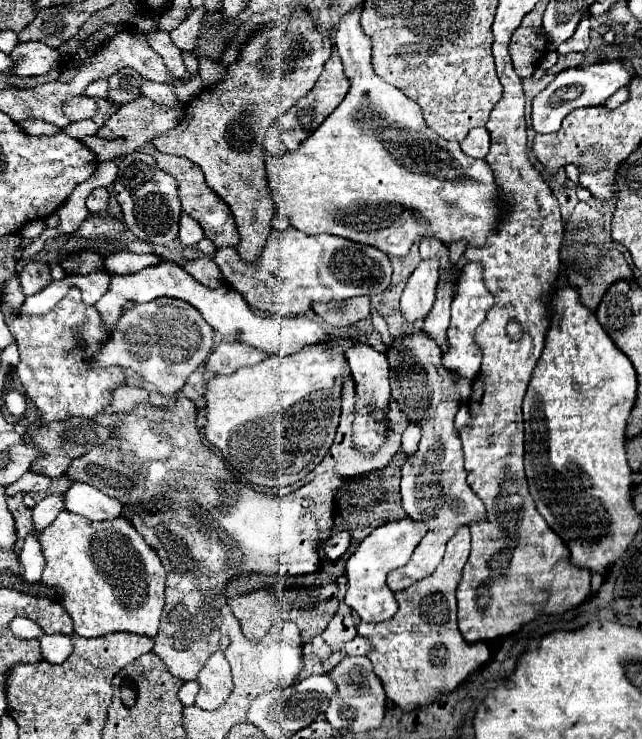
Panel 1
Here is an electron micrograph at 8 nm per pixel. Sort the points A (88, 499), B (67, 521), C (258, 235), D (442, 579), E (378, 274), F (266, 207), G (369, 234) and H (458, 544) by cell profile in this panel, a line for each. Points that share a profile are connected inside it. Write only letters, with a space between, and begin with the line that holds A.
A
B
C F
D H
E
G

